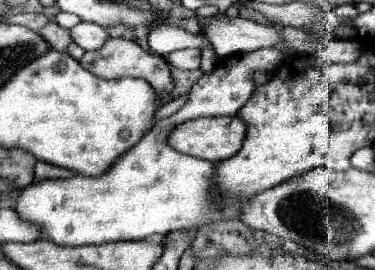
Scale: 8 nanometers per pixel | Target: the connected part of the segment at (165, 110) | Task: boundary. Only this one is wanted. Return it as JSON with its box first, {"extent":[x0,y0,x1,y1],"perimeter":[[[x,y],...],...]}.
{"extent":[156,95,188,121],"perimeter":[[[182,95],[182,97],[176,97],[176,99],[168,101],[168,103],[164,103],[164,105],[160,107],[160,111],[156,113],[156,121],[162,119],[162,117],[170,117],[170,115],[174,115],[186,101],[188,101],[188,95]]]}

